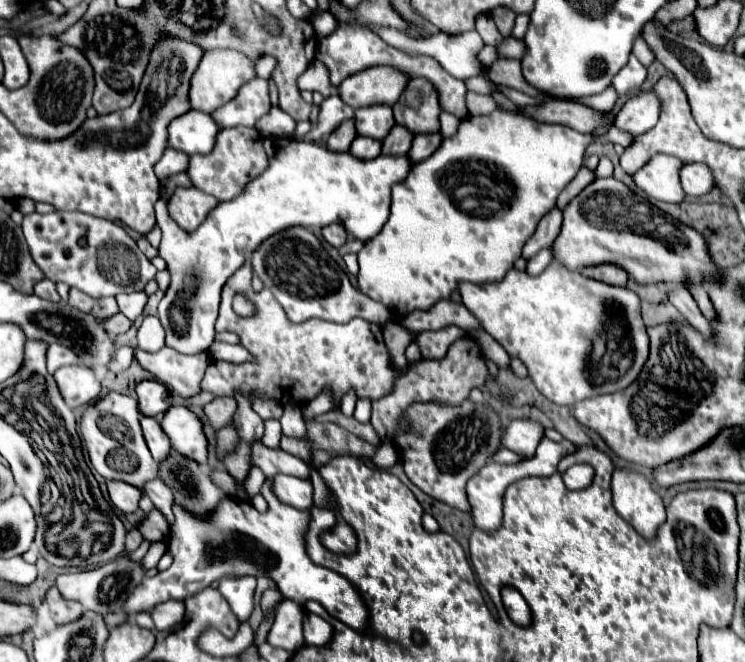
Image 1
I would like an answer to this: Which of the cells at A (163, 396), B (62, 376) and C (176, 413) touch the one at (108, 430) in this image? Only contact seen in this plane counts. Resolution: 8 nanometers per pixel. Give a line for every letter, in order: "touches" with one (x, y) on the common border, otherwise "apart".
A: touches (138, 408)
B: touches (91, 401)
C: apart

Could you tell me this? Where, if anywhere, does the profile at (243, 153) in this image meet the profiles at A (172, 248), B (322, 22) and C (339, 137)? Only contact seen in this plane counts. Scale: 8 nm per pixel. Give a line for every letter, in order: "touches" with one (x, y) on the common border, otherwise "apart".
A: touches (253, 177)
B: apart
C: apart

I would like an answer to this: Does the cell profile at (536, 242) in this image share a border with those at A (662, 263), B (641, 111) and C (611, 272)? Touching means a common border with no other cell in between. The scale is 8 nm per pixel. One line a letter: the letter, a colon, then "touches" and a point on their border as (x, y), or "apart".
A: touches (560, 229)
B: apart
C: apart

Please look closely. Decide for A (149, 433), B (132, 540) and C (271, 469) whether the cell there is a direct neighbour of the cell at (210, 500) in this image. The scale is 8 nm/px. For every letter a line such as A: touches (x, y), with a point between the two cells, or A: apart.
A: touches (167, 459)
B: apart
C: apart

